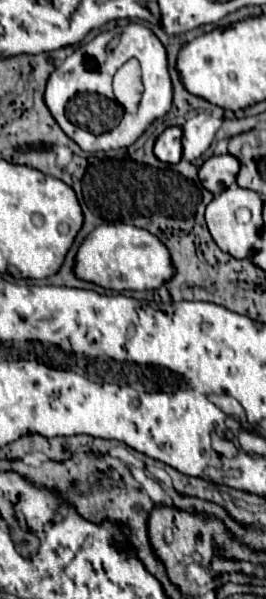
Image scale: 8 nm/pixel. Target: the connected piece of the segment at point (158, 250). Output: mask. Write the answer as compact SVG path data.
M108 223L96 227L86 237L78 249L74 273L84 281L92 281L114 291L148 291L170 281L170 275L174 275L174 263L170 263L170 251L166 251L166 245L156 235L150 235L150 231L142 231L140 227L126 223Z

